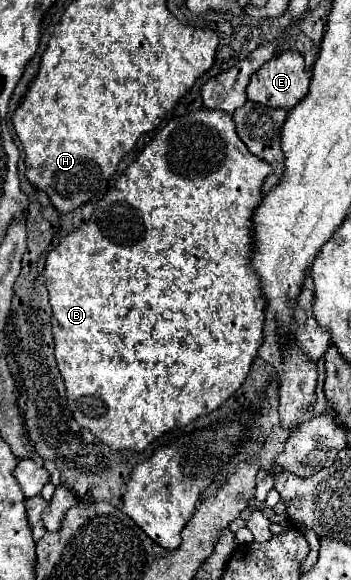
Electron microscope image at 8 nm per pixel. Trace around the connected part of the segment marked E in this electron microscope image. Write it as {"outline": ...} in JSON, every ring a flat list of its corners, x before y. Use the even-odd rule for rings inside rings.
{"outline":[[287,51,271,61,267,61,247,85,247,99,259,105,267,107,279,107,279,109,293,109,309,91,309,75,305,71,305,61,301,53]]}

